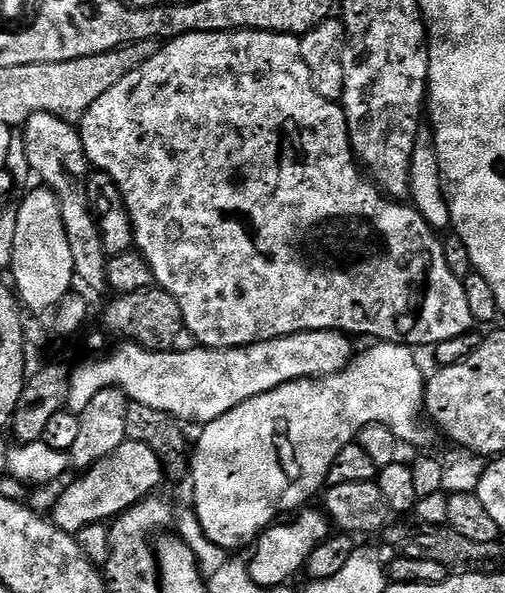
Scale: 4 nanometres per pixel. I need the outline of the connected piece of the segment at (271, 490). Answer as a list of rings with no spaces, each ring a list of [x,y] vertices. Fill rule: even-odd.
[[[376,342],[371,346],[373,348],[366,349],[361,356],[359,353],[359,355],[353,359],[352,363],[342,369],[341,372],[336,372],[332,376],[322,376],[315,380],[295,380],[286,386],[278,386],[266,394],[258,394],[258,398],[250,398],[250,402],[242,402],[242,406],[238,406],[234,410],[222,414],[222,418],[205,424],[199,429],[200,437],[196,440],[196,453],[190,456],[190,480],[192,476],[192,496],[196,499],[194,509],[197,518],[202,524],[202,530],[205,531],[206,538],[208,538],[210,542],[216,543],[218,546],[227,550],[244,547],[247,549],[249,546],[255,545],[257,536],[259,536],[264,529],[270,528],[273,524],[277,523],[277,521],[283,517],[280,516],[283,512],[293,511],[292,513],[295,513],[297,510],[303,509],[305,505],[307,505],[304,503],[306,503],[316,491],[319,493],[321,489],[325,487],[328,475],[330,474],[330,466],[334,466],[334,458],[338,458],[339,452],[359,437],[360,431],[370,427],[372,424],[386,426],[396,435],[396,439],[403,442],[405,445],[424,444],[427,442],[428,432],[426,429],[420,428],[420,415],[423,417],[426,412],[424,407],[426,372],[420,369],[420,364],[416,361],[415,354],[412,353],[415,351],[407,344]]]

